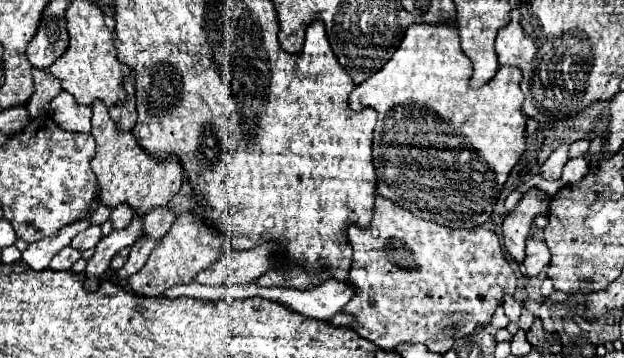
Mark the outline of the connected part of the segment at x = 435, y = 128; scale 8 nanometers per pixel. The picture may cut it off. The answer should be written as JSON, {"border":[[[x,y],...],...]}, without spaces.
{"border":[[[412,24],[406,30],[402,44],[394,52],[394,56],[388,60],[388,64],[380,72],[376,72],[374,76],[370,76],[366,82],[356,86],[350,94],[350,100],[348,100],[350,108],[354,108],[354,110],[362,110],[368,106],[368,108],[374,108],[378,112],[378,122],[374,128],[374,170],[376,170],[378,194],[386,196],[394,204],[400,204],[402,208],[406,208],[414,216],[420,216],[420,218],[426,218],[430,222],[444,224],[450,228],[474,228],[474,226],[484,224],[492,216],[496,200],[498,200],[512,168],[516,166],[516,162],[520,160],[520,156],[524,154],[524,148],[526,148],[526,116],[520,112],[520,106],[524,102],[524,94],[520,90],[522,70],[514,68],[514,66],[500,66],[496,76],[486,84],[486,88],[478,88],[478,90],[472,90],[468,86],[470,76],[472,76],[472,62],[468,60],[468,56],[462,52],[462,48],[458,44],[458,28],[456,26],[450,26],[450,24],[436,24],[436,26]]]}

